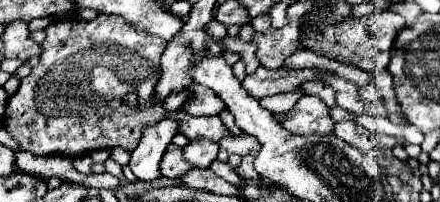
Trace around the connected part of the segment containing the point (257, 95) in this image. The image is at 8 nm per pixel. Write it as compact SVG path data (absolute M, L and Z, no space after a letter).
M259 67L253 75L247 75L241 85L253 99L263 99L265 95L277 95L277 93L291 93L295 91L303 81L317 81L319 71L317 69L291 69L291 71L271 71L265 67Z

